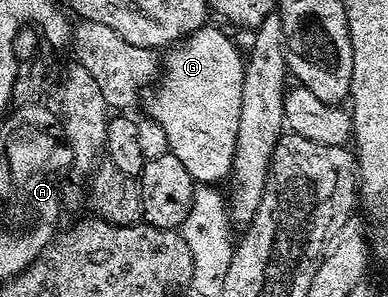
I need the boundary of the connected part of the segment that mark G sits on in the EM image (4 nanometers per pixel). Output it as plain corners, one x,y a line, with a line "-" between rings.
206,24
199,27
194,34
188,34
173,43
164,54
163,77
156,83
157,91
146,100
145,110
157,121
158,128
165,133
165,138
169,141
168,149
182,162
183,168
187,168
194,183
224,183
233,172
235,136
239,136
239,108
243,104
245,75
245,58
242,51
241,54
237,51
236,44
223,31
216,30
212,24

